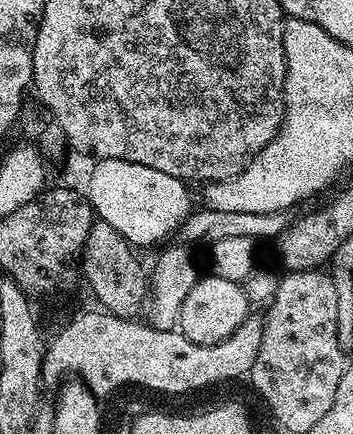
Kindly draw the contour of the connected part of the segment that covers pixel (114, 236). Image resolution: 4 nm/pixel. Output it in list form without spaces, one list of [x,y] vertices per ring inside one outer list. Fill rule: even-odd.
[[[96,219],[91,224],[89,236],[82,250],[81,276],[100,300],[102,307],[112,316],[135,318],[144,311],[145,297],[149,292],[149,272],[135,256],[136,251],[109,222]]]

